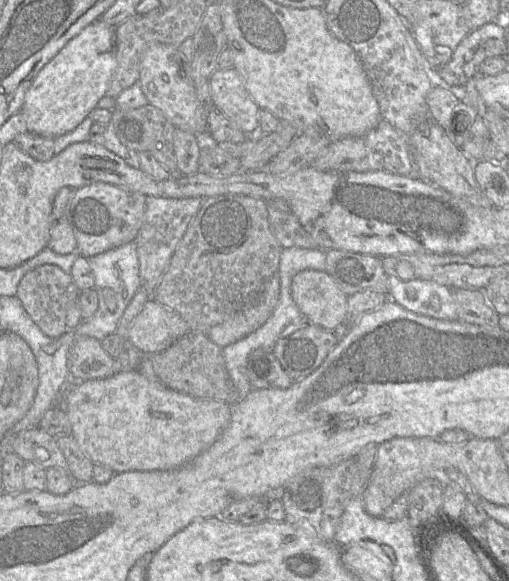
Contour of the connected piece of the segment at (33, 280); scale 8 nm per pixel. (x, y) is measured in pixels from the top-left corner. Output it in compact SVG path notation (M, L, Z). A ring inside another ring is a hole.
M44 264L28 272L18 285L16 297L44 334L59 337L65 331L68 310L77 303L80 290L70 273L54 264Z

